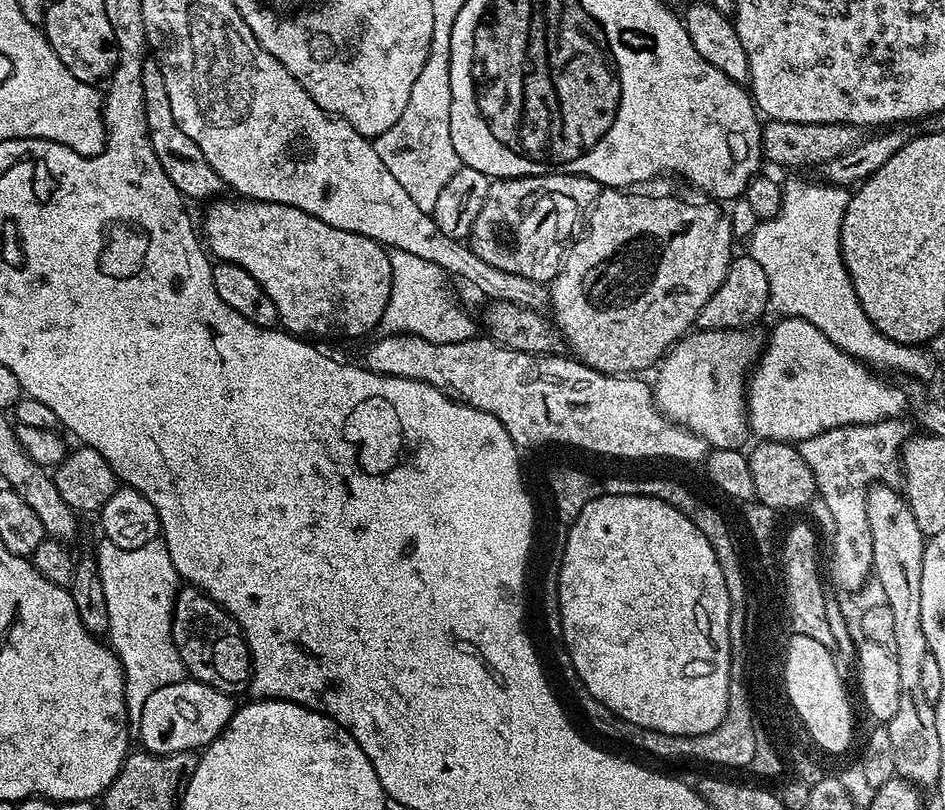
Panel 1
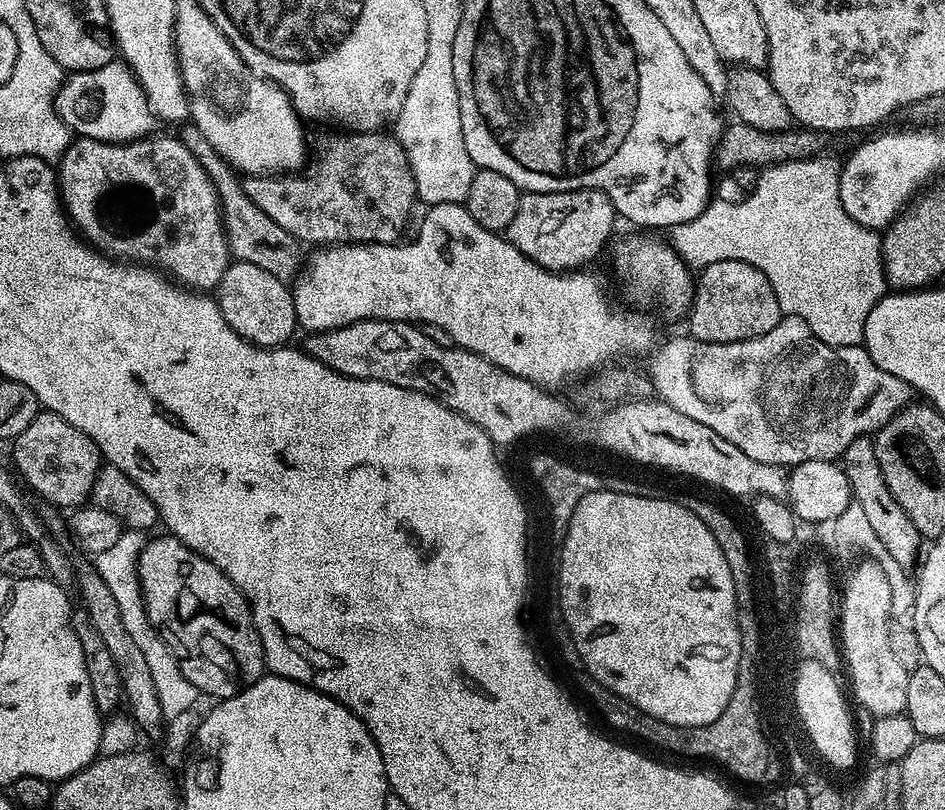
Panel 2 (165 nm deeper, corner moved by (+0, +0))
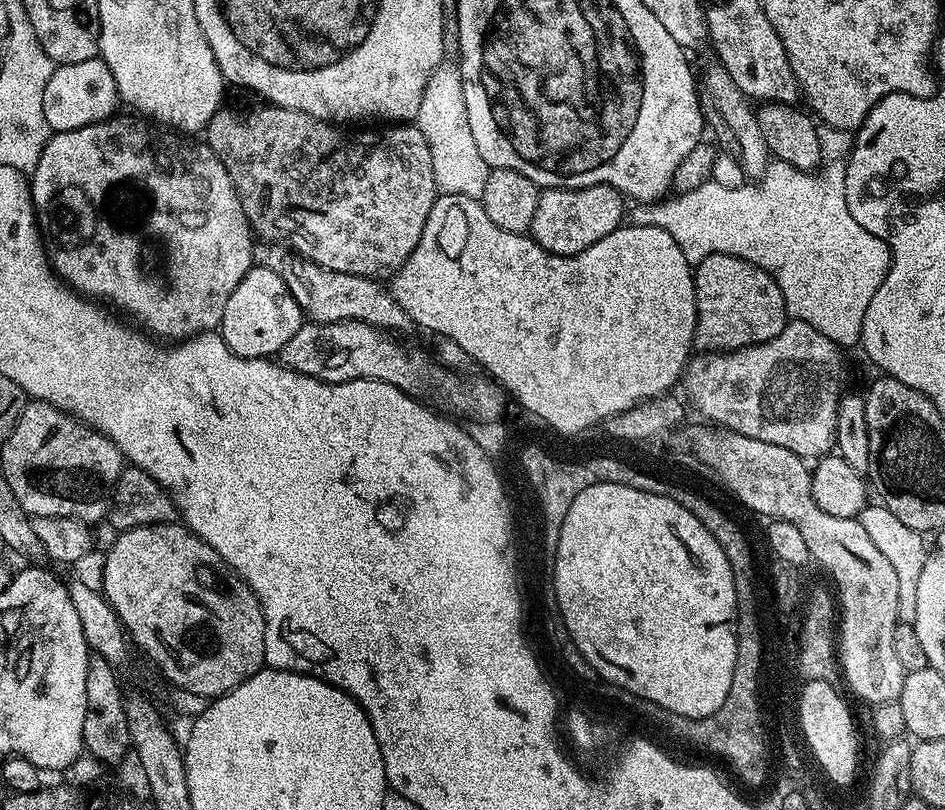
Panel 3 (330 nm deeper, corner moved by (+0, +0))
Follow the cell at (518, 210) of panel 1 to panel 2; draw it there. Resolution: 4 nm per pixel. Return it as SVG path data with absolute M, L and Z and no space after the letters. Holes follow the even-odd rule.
M579 188L573 192L524 192L518 214L506 229L506 238L522 255L549 272L571 272L588 263L613 239L612 227L618 223L612 199L598 188Z

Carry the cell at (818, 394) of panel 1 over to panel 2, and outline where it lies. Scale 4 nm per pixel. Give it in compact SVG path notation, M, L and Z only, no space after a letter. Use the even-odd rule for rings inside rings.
M784 316L778 322L778 326L774 326L774 330L767 331L766 334L759 335L758 338L739 340L734 343L708 343L694 339L688 334L683 335L672 338L664 344L662 342L649 357L648 375L655 386L655 393L659 399L678 410L680 414L708 426L710 430L721 435L724 441L732 442L734 446L738 446L748 458L753 458L756 462L763 464L793 468L806 461L835 461L843 457L846 447L854 442L854 438L878 432L890 417L908 406L914 394L908 383L882 370L870 358L869 352L864 349L863 345L848 347L827 345L815 337L810 326L806 326L806 322L802 322L802 318L797 316Z

